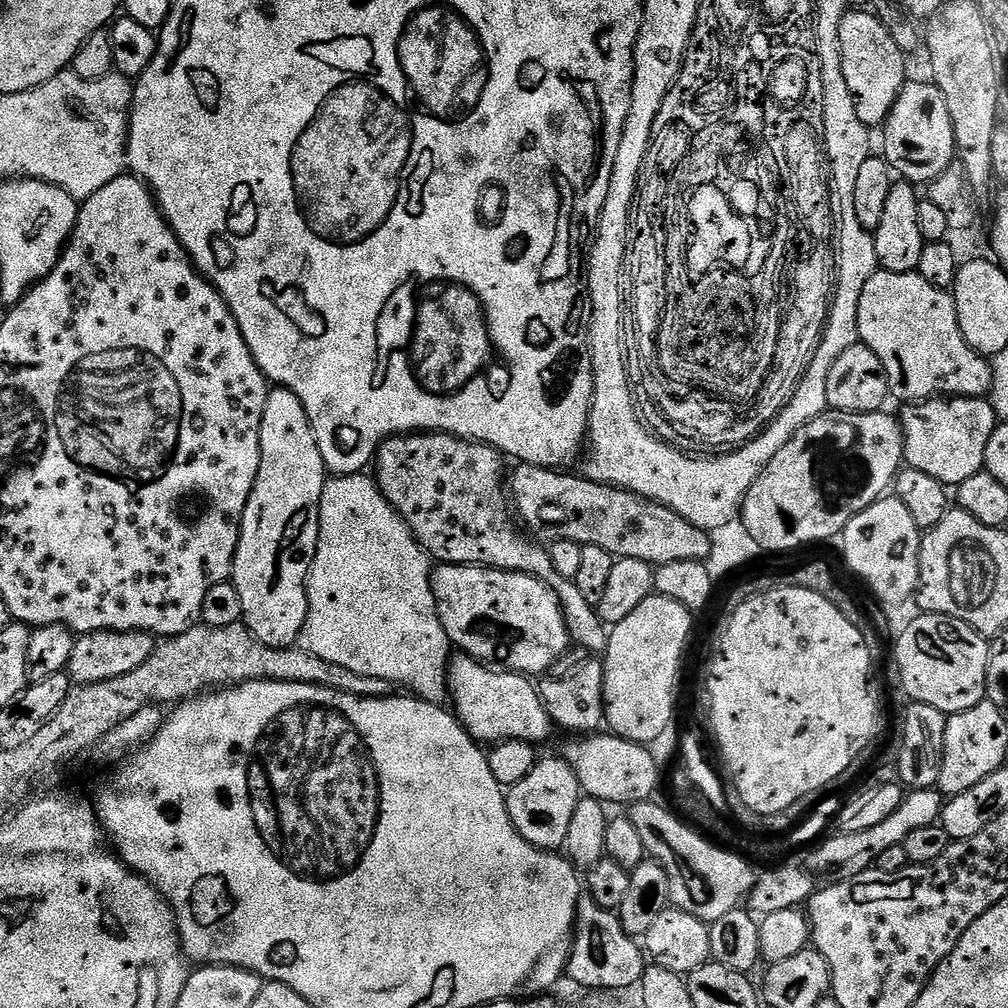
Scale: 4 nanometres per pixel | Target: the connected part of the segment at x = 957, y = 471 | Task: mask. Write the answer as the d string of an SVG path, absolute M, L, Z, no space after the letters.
M904 406L898 412L904 430L904 458L909 468L922 469L946 486L959 486L966 478L984 471L986 442L990 442L997 419L991 407L972 412L927 412L924 406Z

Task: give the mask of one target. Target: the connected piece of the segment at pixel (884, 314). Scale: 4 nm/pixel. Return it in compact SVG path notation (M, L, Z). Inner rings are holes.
M876 271L863 287L862 298L858 298L858 334L860 343L878 354L888 379L888 391L893 397L904 400L900 402L928 402L924 400L939 392L949 392L952 396L980 396L992 387L991 363L975 352L960 332L955 295L943 288L930 286L919 271Z

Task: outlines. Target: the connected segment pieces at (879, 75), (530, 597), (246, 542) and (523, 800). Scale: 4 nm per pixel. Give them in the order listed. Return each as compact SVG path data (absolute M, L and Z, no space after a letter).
M845 12L838 26L838 42L842 54L842 74L846 74L846 86L850 86L850 94L854 94L858 118L862 118L862 122L869 126L880 126L888 119L898 94L904 89L906 54L898 42L894 42L890 30L879 16L868 12Z
M440 564L432 573L432 589L436 612L449 641L455 647L457 644L465 657L479 660L485 666L499 666L521 676L540 678L569 651L570 633L564 622L560 596L536 576L525 572L507 572L501 568L485 568L479 564Z
M273 387L268 393L266 410L262 414L258 478L250 490L250 498L242 514L240 537L230 577L242 602L244 627L266 642L266 646L290 648L302 634L308 613L308 575L320 537L320 499L325 483L324 459L318 450L310 418L306 418L306 410L302 402L298 402L298 394L289 388Z
M541 759L534 770L522 782L507 789L508 813L522 838L535 848L546 852L556 852L564 848L566 833L570 830L570 818L574 818L574 806L582 798L580 783L568 761Z

